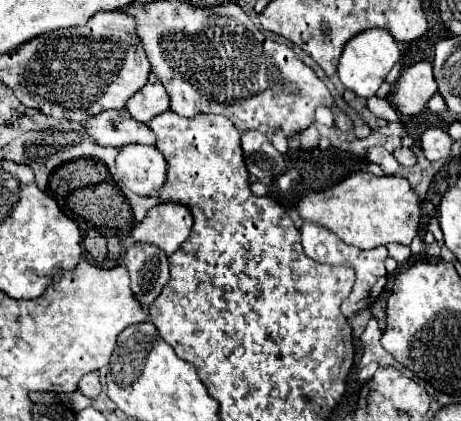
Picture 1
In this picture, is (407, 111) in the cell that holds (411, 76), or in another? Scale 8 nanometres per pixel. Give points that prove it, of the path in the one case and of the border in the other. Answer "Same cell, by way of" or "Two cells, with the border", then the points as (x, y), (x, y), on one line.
Same cell, by way of (409, 94)

